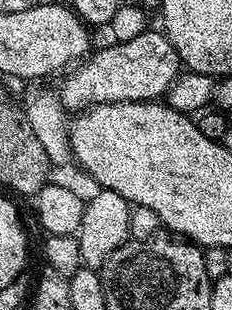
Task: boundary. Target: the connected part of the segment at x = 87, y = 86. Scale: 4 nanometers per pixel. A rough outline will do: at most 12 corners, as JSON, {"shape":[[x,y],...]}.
{"shape":[[162,30],[112,42],[62,76],[68,112],[162,100],[181,74]]}

